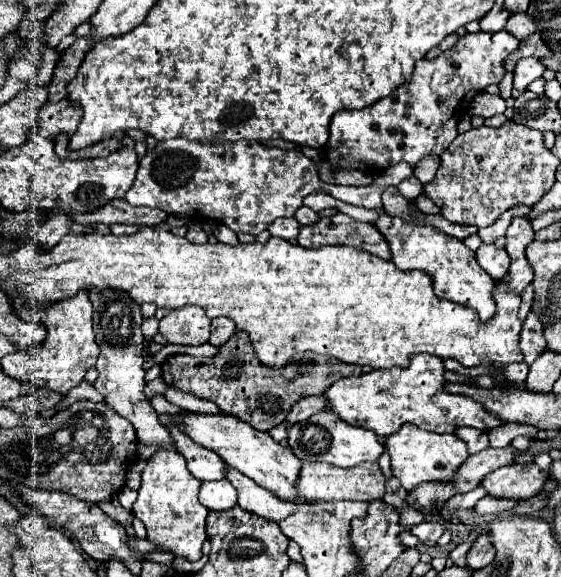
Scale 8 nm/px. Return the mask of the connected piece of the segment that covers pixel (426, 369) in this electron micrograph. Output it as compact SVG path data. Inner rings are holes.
M413 355L407 369L373 369L361 373L359 377L343 377L325 391L325 397L329 399L329 409L345 423L365 427L379 437L397 433L405 423L435 433L453 433L459 427L491 431L503 425L497 415L479 407L475 399L449 393L445 389L447 381L443 375L445 367L441 359L433 355Z

